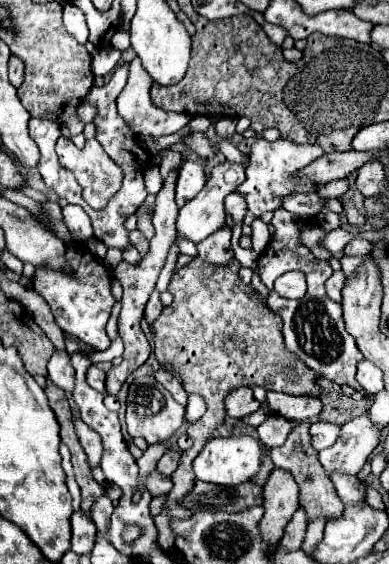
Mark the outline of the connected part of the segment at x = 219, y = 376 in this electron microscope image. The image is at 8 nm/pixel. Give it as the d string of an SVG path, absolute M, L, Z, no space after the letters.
M198 256L195 257L188 265L180 269L182 279L176 279L176 273L172 275L168 291L174 295L174 301L170 307L164 307L160 317L152 323L152 341L154 341L156 359L160 361L160 365L172 365L176 375L182 381L182 387L186 389L186 393L196 393L196 395L204 397L206 407L208 407L206 413L196 423L192 423L194 445L192 445L192 449L182 451L180 465L172 473L174 487L168 493L168 501L162 511L162 513L172 511L172 517L190 517L192 515L192 509L182 505L182 499L192 491L192 485L196 481L196 477L192 473L192 461L200 453L204 443L212 437L214 429L218 429L224 423L224 417L226 417L224 399L232 389L242 386L262 386L268 391L280 391L280 393L288 393L288 395L320 395L320 389L316 387L316 375L310 369L306 369L300 361L296 361L296 357L284 347L282 333L280 333L282 319L266 307L266 303L260 299L260 295L254 291L252 285L244 285L240 281L240 277L238 277L240 267L242 265L236 259L232 259L228 265L216 267L216 265L204 263Z

